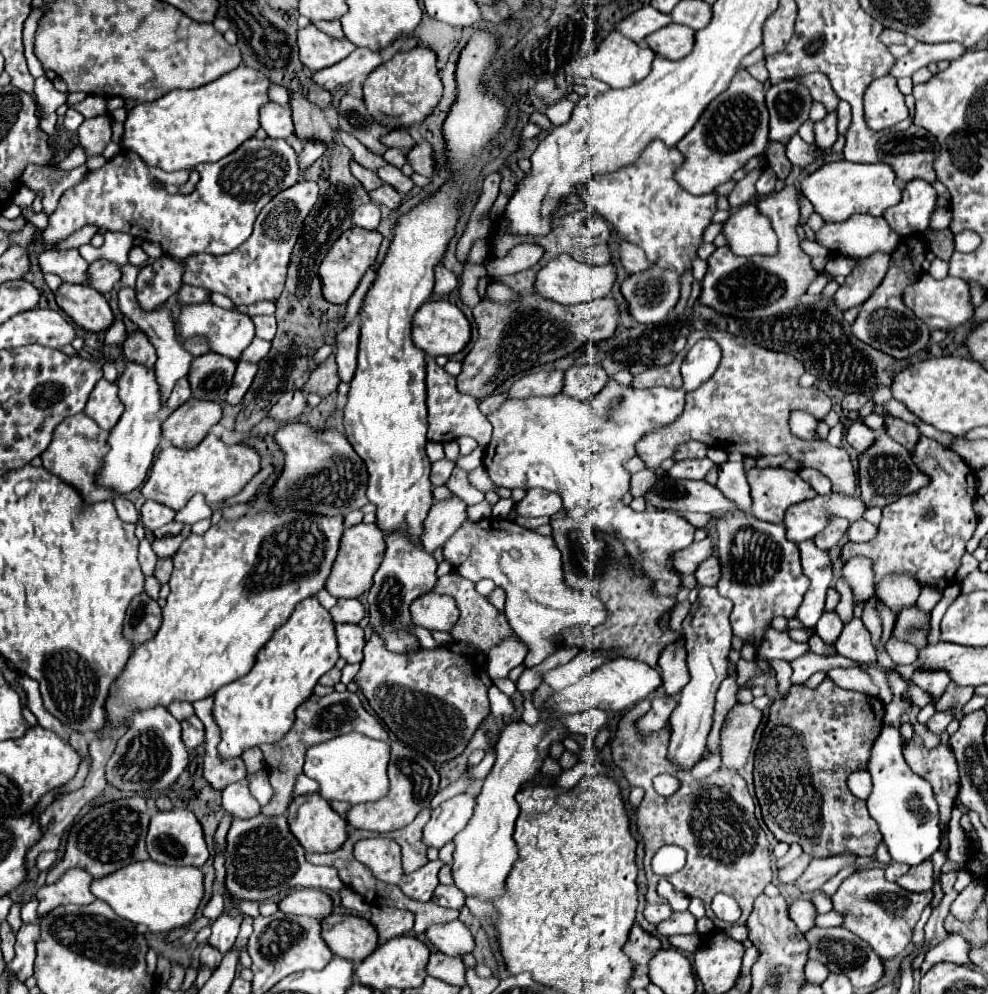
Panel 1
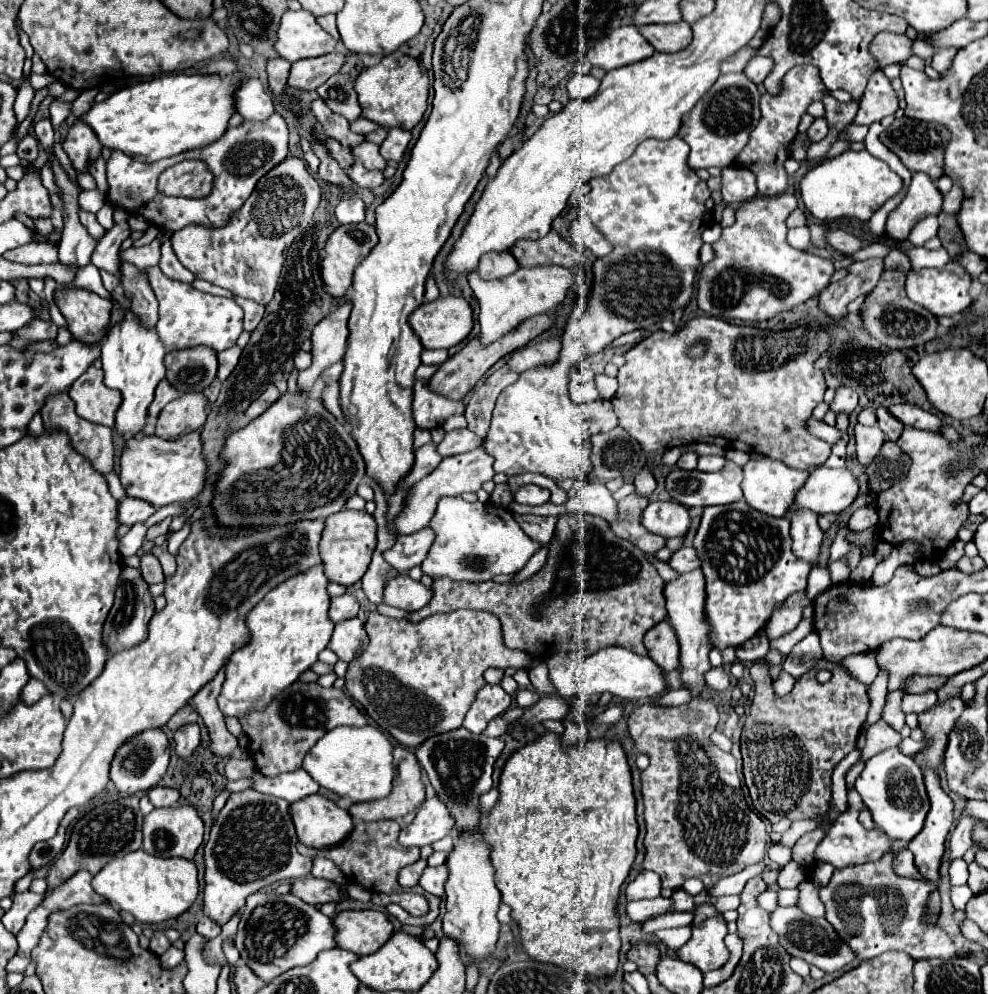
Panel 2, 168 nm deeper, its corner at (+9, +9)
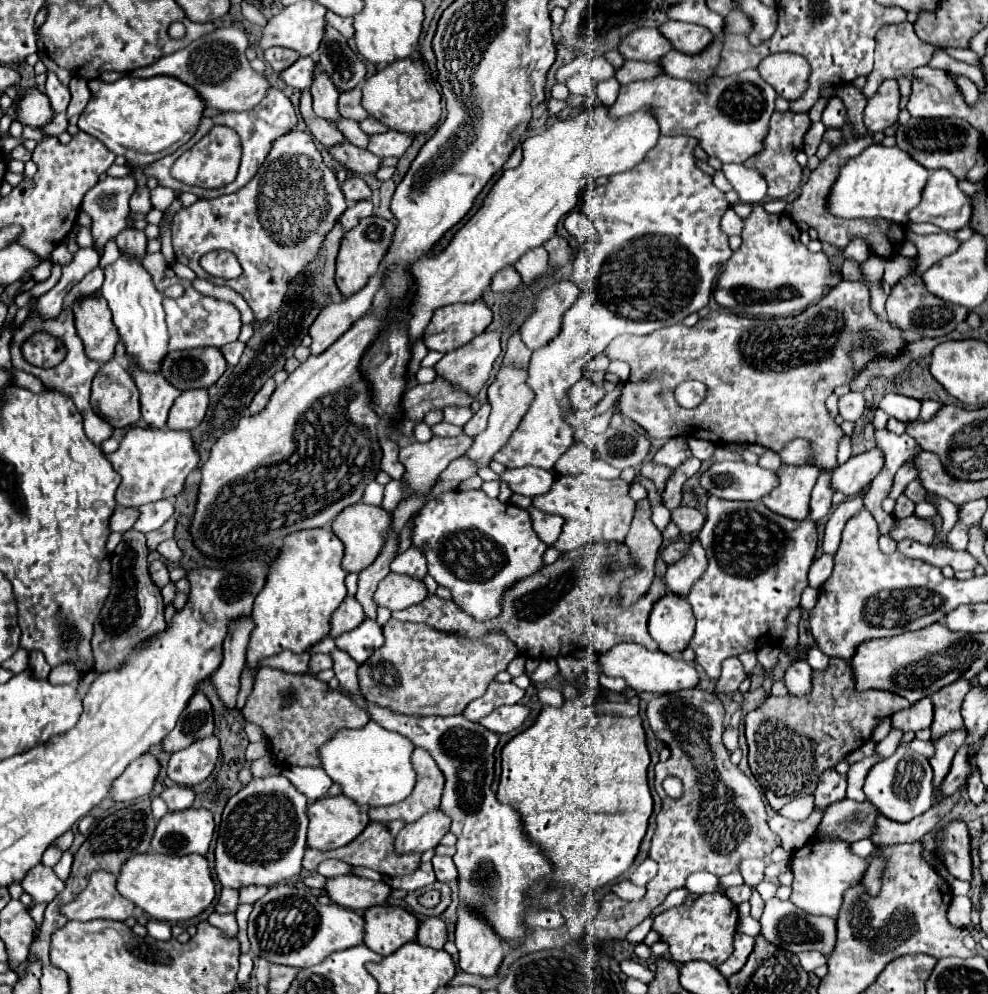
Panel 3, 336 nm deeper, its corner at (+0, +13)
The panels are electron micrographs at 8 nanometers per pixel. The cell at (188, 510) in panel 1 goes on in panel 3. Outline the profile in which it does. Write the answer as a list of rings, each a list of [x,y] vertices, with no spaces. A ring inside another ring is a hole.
[[[161,500],[161,502],[155,502],[155,504],[147,504],[147,506],[141,506],[141,516],[139,516],[139,522],[135,524],[137,532],[151,532],[151,530],[159,530],[167,520],[169,516],[173,516],[175,512],[175,504],[171,500]]]

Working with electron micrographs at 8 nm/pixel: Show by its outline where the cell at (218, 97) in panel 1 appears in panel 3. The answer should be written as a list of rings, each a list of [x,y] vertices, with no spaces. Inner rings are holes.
[[[125,76],[111,84],[91,80],[89,88],[93,98],[79,116],[79,130],[99,138],[111,152],[125,156],[131,164],[137,166],[151,164],[183,146],[197,132],[205,110],[205,100],[189,84],[173,76]],[[121,146],[127,150],[119,150]]]

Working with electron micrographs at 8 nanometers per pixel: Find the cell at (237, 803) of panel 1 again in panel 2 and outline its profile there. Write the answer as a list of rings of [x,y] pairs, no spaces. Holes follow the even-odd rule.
[[[234,756],[226,764],[226,776],[228,776],[228,780],[246,778],[246,776],[252,776],[252,772],[254,772],[254,766],[252,766],[250,758],[238,758],[238,756]]]

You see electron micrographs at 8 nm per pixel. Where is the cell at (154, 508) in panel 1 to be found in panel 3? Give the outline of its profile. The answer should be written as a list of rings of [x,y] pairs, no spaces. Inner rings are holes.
[[[117,506],[117,510],[115,510],[113,516],[111,516],[109,526],[111,526],[113,532],[127,532],[127,530],[133,528],[133,524],[135,524],[137,518],[139,518],[139,514],[141,514],[141,512],[139,512],[137,508]]]

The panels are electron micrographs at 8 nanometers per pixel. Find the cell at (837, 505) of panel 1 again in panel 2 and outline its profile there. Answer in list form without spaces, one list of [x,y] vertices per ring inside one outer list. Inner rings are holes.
[[[844,466],[844,468],[816,468],[804,488],[796,494],[796,502],[792,504],[790,510],[798,508],[810,508],[816,514],[826,514],[826,512],[842,512],[848,508],[854,498],[858,496],[858,480],[854,474]]]

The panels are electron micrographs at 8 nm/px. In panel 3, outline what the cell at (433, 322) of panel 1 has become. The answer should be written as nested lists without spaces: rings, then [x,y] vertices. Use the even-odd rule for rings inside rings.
[[[483,300],[441,306],[433,312],[433,318],[425,328],[423,342],[429,350],[447,354],[485,332],[489,324],[491,310]]]

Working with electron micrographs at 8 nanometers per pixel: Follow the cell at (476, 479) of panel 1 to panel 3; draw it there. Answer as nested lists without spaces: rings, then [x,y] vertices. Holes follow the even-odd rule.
[[[501,368],[497,374],[497,380],[489,386],[487,396],[489,396],[489,404],[491,404],[491,414],[487,420],[487,428],[479,436],[475,436],[471,448],[465,452],[465,456],[471,462],[475,462],[477,470],[487,468],[495,460],[495,454],[505,448],[505,444],[509,442],[509,436],[513,434],[513,430],[519,426],[521,418],[525,416],[525,412],[533,400],[533,392],[525,384],[525,380],[527,380],[527,370]]]

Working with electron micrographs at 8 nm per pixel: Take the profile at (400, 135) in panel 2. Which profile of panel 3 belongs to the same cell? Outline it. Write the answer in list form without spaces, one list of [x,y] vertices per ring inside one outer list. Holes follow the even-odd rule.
[[[389,130],[385,134],[373,134],[369,140],[369,152],[385,158],[385,156],[403,156],[405,150],[411,146],[413,136]]]

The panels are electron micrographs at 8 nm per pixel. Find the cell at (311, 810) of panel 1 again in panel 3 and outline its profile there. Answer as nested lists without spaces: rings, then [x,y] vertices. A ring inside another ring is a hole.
[[[343,794],[335,796],[335,798],[323,796],[315,802],[309,802],[309,806],[307,806],[307,816],[309,816],[307,846],[319,848],[319,850],[333,850],[333,848],[341,848],[341,846],[349,844],[369,824],[367,812],[369,812],[367,806],[361,806]]]

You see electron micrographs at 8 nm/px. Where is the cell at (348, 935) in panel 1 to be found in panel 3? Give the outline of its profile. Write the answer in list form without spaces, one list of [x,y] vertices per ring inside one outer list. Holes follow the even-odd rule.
[[[373,906],[365,910],[363,920],[363,944],[381,956],[393,954],[417,934],[417,918],[401,906]]]

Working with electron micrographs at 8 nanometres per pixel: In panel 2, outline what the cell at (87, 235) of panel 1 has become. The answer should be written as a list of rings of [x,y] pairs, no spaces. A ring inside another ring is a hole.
[[[97,188],[89,191],[81,191],[79,195],[80,207],[93,214],[96,214],[105,204],[105,195]]]

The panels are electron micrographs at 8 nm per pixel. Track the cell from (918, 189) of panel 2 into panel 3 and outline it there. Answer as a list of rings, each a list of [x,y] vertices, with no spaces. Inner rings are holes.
[[[933,170],[929,174],[919,206],[909,212],[909,222],[931,222],[945,232],[957,232],[965,228],[969,218],[969,196],[959,190],[955,176],[945,170]]]

